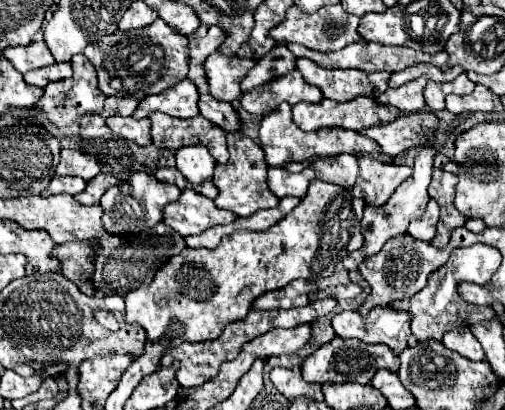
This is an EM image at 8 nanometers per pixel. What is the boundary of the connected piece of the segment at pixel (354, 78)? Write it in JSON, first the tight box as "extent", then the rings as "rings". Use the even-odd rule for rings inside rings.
{"extent":[297,59,389,101],"rings":[[[297,59],[297,67],[309,85],[321,89],[333,101],[351,101],[359,95],[375,97],[387,89],[389,73],[363,73],[359,69],[325,69],[309,59]]]}

